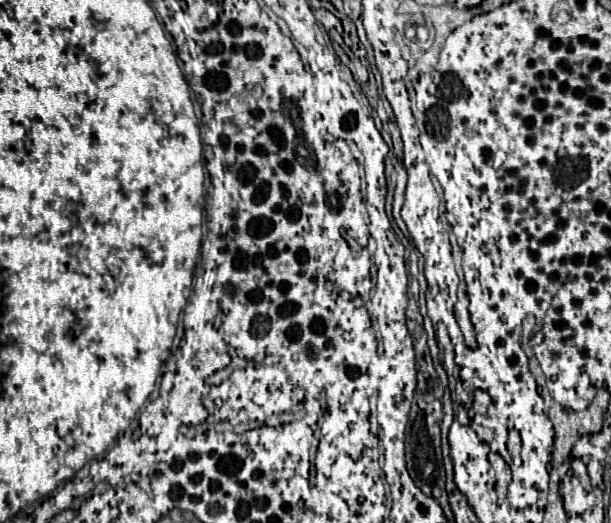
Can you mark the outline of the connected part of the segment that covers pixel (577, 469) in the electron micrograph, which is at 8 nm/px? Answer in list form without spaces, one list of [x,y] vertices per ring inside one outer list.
[[[574,458],[571,467],[573,474],[580,479],[580,482],[583,485],[584,489],[587,491],[592,490],[586,464],[581,459]]]

